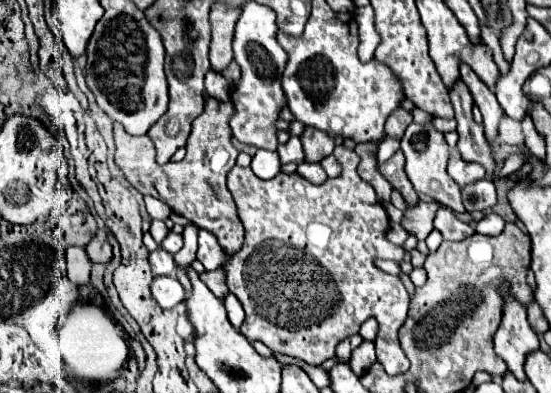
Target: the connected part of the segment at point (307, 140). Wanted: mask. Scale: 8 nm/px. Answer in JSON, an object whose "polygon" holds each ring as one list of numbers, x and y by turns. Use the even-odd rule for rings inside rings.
{"polygon":[[306,128,300,140,304,144,304,162,320,162,334,150,334,138,316,128]]}

